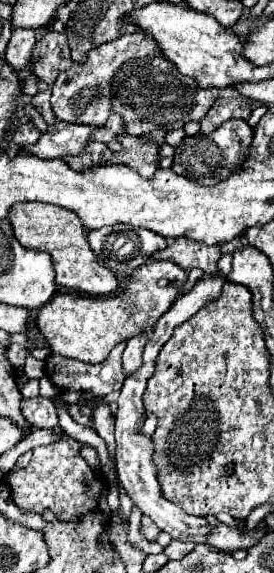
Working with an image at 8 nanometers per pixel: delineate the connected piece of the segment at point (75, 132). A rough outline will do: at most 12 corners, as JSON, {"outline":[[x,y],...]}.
{"outline":[[59,121],[25,151],[63,159],[85,151],[83,125]]}

